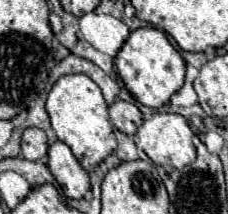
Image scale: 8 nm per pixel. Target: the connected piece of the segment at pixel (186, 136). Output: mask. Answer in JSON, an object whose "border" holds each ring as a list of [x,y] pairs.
{"border":[[[155,113],[137,129],[135,143],[155,165],[181,169],[195,161],[193,131],[187,119],[175,113]]]}

